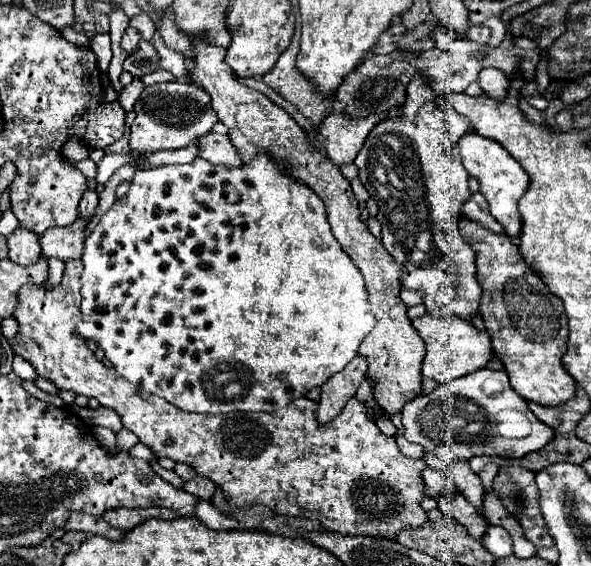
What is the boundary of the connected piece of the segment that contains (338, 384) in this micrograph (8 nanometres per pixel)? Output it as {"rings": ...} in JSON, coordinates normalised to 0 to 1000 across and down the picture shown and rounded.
{"rings":[[[604,627],[580,655],[563,663],[547,684],[543,684],[543,708],[536,719],[536,744],[543,751],[553,751],[577,730],[584,712],[601,701],[601,691],[618,670],[618,634]]]}

